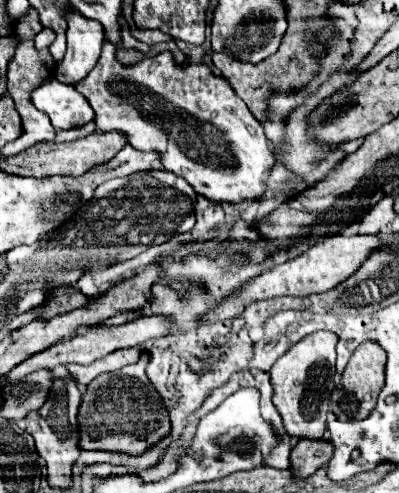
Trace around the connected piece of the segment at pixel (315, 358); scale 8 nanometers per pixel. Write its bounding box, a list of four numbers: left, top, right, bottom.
[270,330,336,440]

